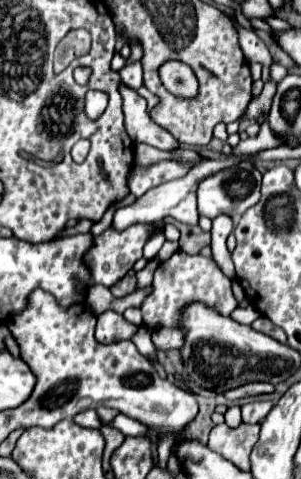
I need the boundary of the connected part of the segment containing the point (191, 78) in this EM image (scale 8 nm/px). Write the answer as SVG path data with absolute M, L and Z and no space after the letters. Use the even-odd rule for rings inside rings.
M178 61L164 63L160 69L160 79L164 87L178 97L194 97L198 91L196 75L190 71L188 65Z

